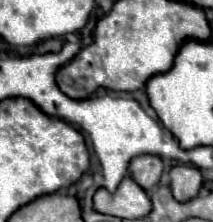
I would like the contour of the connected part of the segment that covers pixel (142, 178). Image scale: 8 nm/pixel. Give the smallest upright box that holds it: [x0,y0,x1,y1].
[130,154,162,190]

